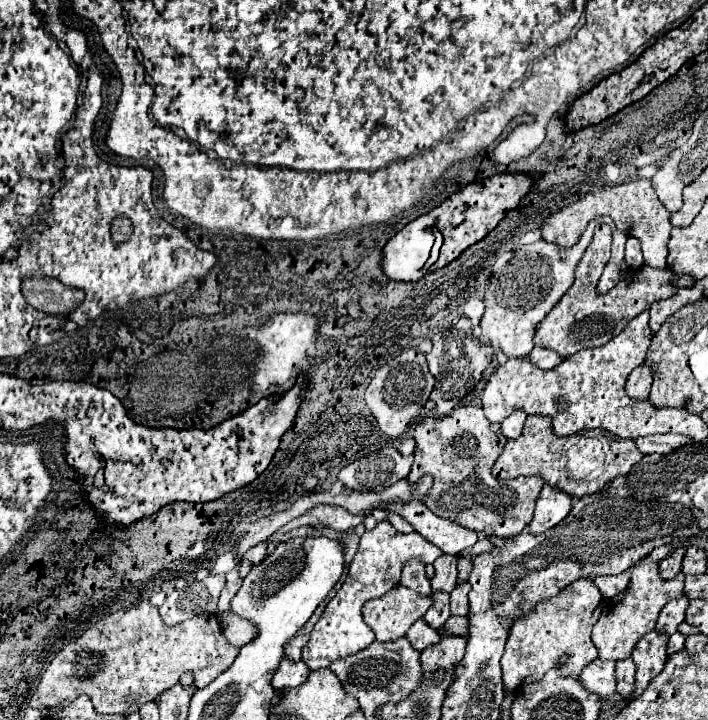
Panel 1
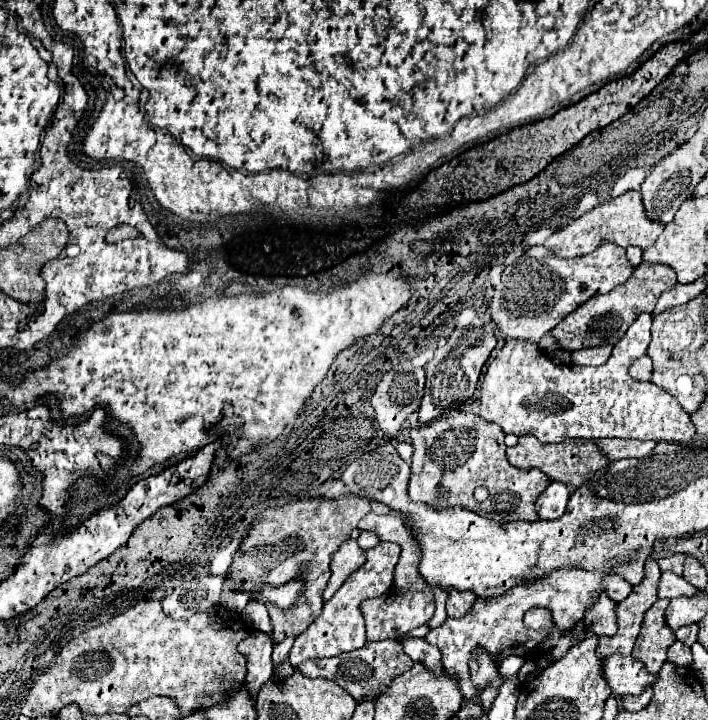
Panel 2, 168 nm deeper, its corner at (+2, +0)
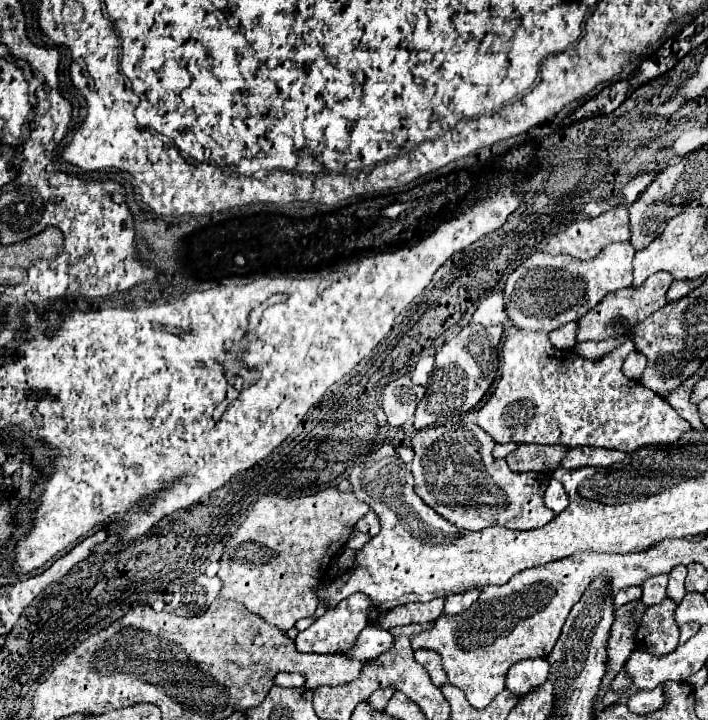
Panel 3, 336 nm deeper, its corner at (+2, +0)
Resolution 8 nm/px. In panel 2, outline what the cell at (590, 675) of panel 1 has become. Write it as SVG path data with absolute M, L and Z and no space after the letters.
M613 654L603 664L603 674L609 680L613 694L639 696L645 688L657 682L657 674L649 674L645 664L633 656Z

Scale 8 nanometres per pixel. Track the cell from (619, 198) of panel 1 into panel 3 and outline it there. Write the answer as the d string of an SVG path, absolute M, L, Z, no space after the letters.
M617 204L611 210L595 216L595 218L579 220L571 228L565 228L563 232L551 236L547 246L545 246L545 250L549 254L569 254L569 256L573 256L577 260L589 260L589 258L595 258L607 244L629 242L629 240L631 240L631 230L629 230L627 206L625 204Z

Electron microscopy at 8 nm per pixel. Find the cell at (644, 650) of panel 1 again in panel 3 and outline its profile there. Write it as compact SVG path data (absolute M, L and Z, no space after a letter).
M665 598L661 604L643 612L637 628L637 648L647 650L653 656L665 656L679 644L679 626L673 620L677 604Z

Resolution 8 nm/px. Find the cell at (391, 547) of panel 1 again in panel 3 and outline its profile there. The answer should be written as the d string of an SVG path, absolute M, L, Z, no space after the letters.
M355 592L353 596L341 600L337 608L329 608L321 618L317 618L307 630L299 632L295 638L295 646L299 652L317 652L317 654L341 654L347 648L351 648L361 634L363 628L369 626L369 612L371 604L367 596L361 596L361 592Z

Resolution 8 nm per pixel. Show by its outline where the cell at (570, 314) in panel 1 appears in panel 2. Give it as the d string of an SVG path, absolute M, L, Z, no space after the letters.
M639 264L633 276L625 284L613 288L613 292L605 296L593 296L593 300L587 300L585 304L581 304L581 308L577 308L563 322L559 322L551 330L551 334L561 344L561 350L567 350L567 352L575 352L581 348L591 348L591 346L603 346L603 344L617 344L627 332L627 328L633 324L633 320L637 320L637 316L643 312L651 314L657 304L657 298L667 288L673 288L675 284L677 284L677 278L673 268L661 266L661 264Z

